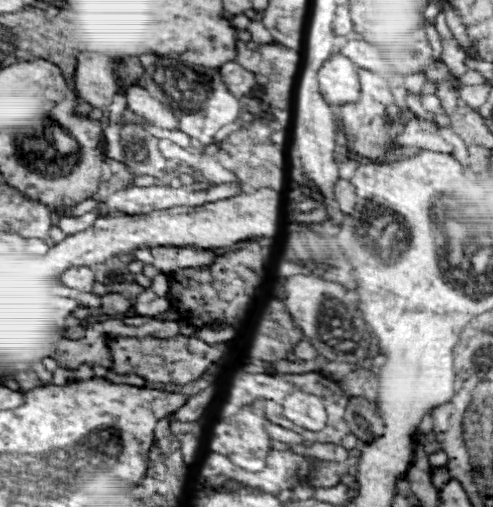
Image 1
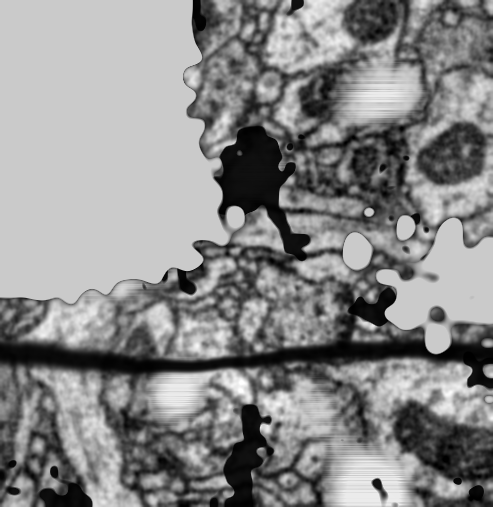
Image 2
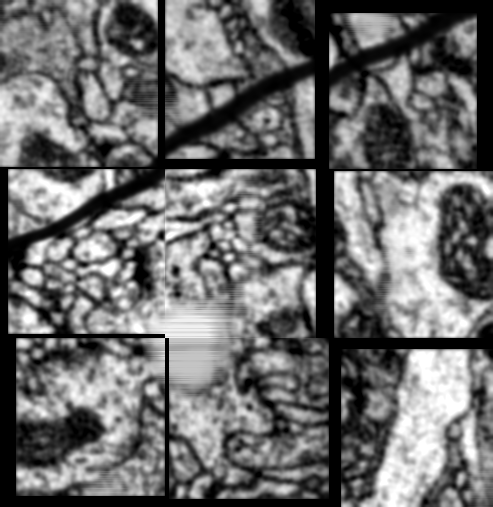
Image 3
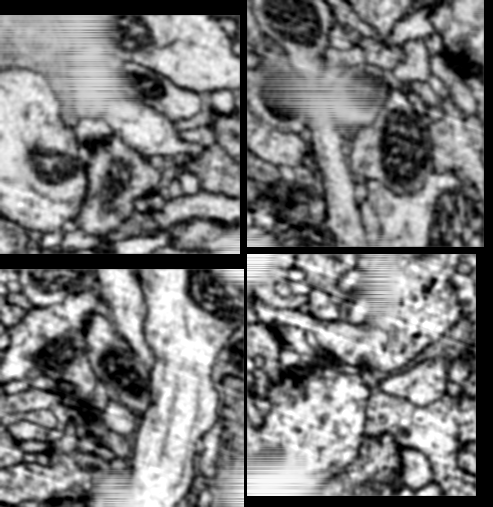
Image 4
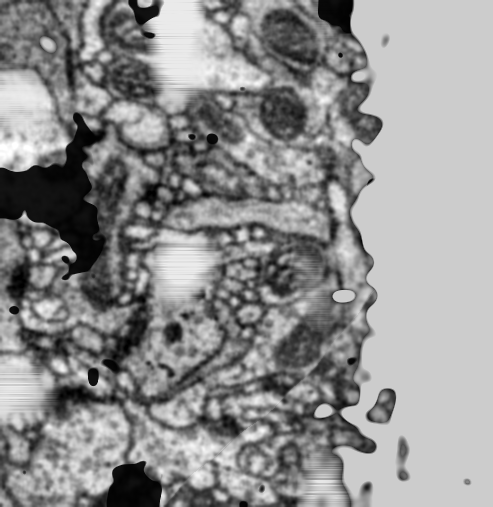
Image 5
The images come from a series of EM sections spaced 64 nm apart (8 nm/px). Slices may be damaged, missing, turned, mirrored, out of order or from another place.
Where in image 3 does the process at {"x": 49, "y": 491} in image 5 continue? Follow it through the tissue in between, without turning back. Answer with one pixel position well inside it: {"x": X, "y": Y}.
{"x": 89, "y": 416}

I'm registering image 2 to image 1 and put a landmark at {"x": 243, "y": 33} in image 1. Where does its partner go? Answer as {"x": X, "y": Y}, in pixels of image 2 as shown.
{"x": 261, "y": 36}

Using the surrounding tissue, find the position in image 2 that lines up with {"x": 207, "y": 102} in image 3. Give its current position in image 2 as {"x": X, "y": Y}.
{"x": 283, "y": 97}

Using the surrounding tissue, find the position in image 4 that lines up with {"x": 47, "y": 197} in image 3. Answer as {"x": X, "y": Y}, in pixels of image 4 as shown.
{"x": 26, "y": 202}

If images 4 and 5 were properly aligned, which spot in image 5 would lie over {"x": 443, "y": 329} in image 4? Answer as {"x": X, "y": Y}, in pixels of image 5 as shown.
{"x": 204, "y": 353}

